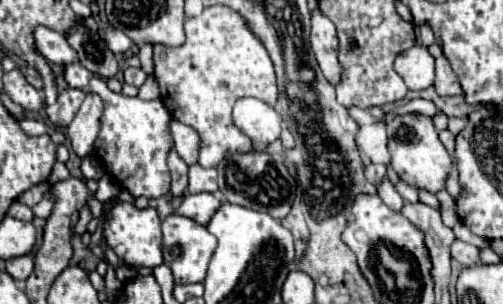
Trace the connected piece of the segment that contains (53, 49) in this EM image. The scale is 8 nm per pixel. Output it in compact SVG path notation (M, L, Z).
M46 26L34 28L36 50L54 64L70 64L76 60L76 52L68 46L64 34L58 34Z

